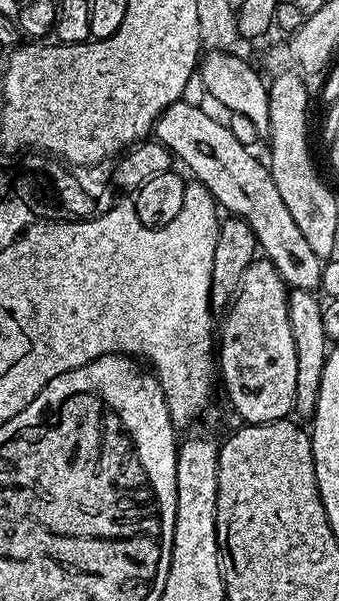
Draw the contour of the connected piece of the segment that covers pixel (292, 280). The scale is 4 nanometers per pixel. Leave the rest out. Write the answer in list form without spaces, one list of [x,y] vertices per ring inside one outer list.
[[[189,101],[171,104],[161,113],[153,125],[156,141],[167,147],[174,159],[181,161],[182,158],[189,165],[190,172],[197,177],[194,179],[209,189],[222,211],[229,210],[225,212],[248,222],[257,237],[260,253],[275,264],[286,286],[295,290],[320,291],[323,259],[315,256],[303,232],[299,232],[287,204],[283,204],[283,196],[279,196],[279,188],[275,188],[268,165],[262,159],[260,162],[250,147],[239,144],[222,119],[220,122],[212,118],[203,107]]]

